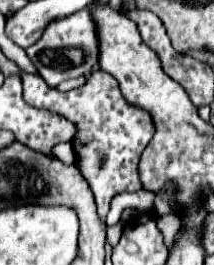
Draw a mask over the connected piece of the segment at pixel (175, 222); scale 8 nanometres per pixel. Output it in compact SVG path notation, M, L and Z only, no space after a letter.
M164 214L164 216L158 216L156 222L158 222L158 230L164 236L164 244L170 248L178 230L180 230L180 218L176 214L170 214L170 216Z

